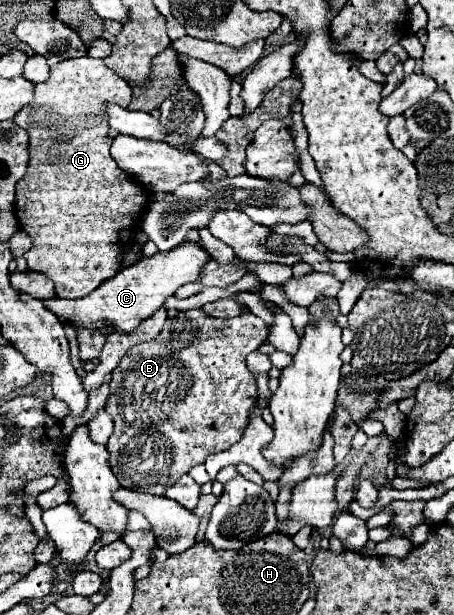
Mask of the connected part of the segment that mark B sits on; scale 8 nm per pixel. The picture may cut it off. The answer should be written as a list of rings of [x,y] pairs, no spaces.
[[[179,311],[171,321],[165,323],[165,327],[161,329],[161,333],[155,339],[151,339],[147,343],[139,343],[133,349],[129,349],[129,353],[121,359],[117,369],[111,373],[111,397],[109,397],[109,403],[107,403],[107,409],[105,409],[107,413],[111,413],[111,417],[115,421],[115,431],[109,437],[109,443],[107,443],[107,451],[109,451],[109,457],[111,457],[109,467],[125,489],[163,495],[165,489],[171,487],[181,475],[189,473],[191,467],[205,463],[207,455],[221,453],[241,439],[241,435],[243,435],[243,431],[249,423],[249,413],[257,403],[257,383],[255,383],[255,377],[249,373],[249,369],[245,365],[245,357],[253,349],[257,349],[265,339],[267,339],[265,323],[259,317],[255,317],[251,311],[245,311],[235,319],[211,319],[205,311]]]

